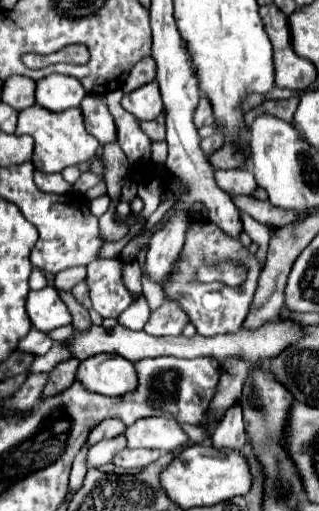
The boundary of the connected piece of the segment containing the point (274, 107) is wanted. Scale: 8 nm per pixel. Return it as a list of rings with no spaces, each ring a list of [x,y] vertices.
[[[297,97],[263,102],[245,114],[245,124],[249,128],[253,120],[257,117],[257,114],[262,113],[271,114],[272,116],[277,116],[282,120],[291,122],[297,109],[298,102],[299,99]]]

